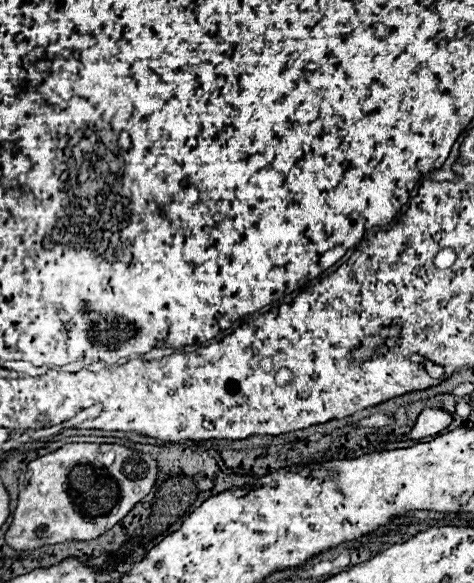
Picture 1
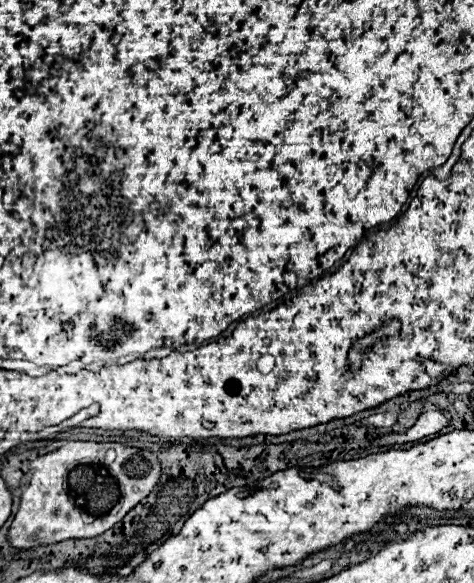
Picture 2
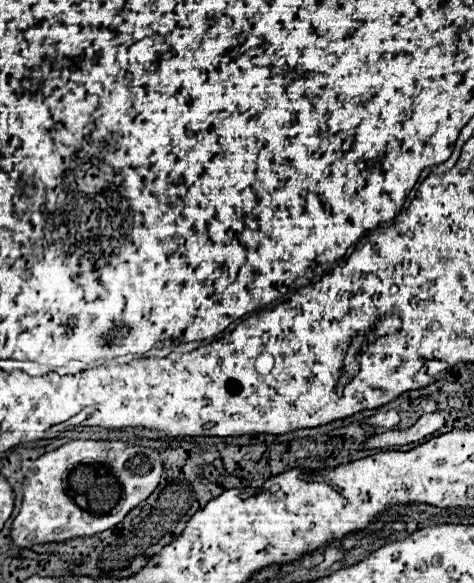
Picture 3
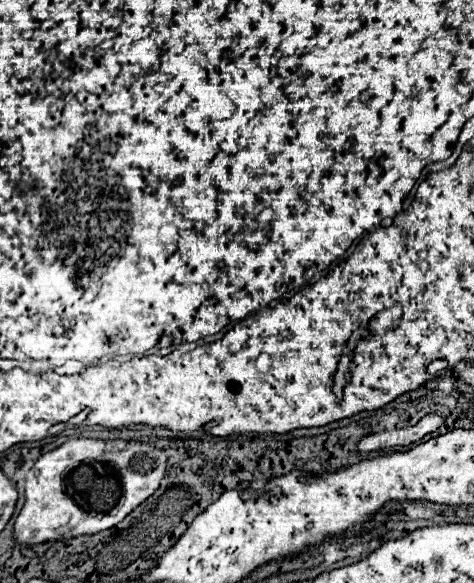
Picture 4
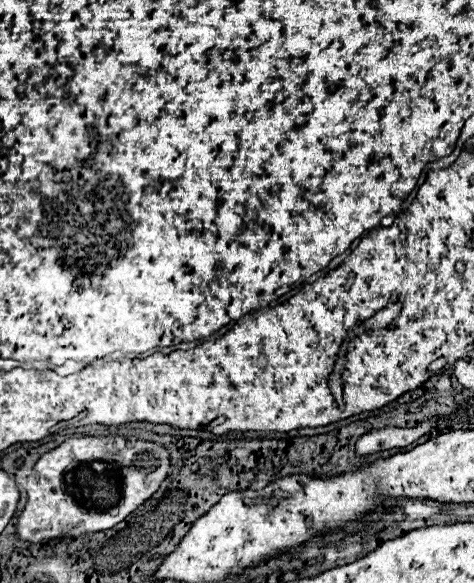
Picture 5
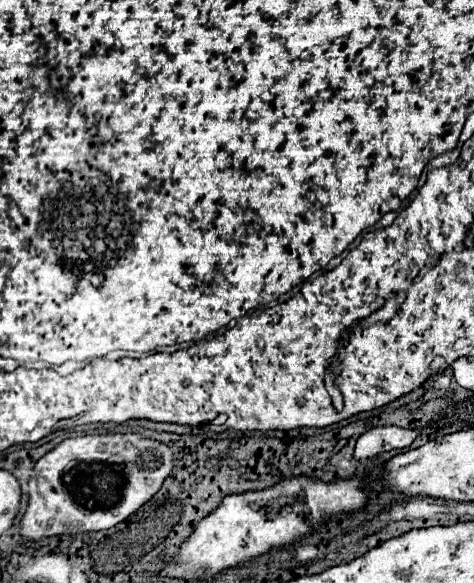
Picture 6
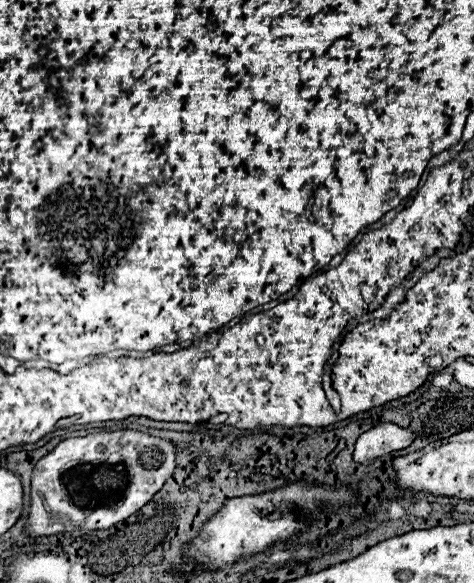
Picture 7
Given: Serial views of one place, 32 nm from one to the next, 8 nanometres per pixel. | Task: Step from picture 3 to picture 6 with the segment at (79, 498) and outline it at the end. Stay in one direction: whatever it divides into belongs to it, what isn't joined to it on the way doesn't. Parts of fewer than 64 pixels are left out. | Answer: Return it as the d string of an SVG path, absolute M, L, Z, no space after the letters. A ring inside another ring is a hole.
M106 434L82 436L60 442L54 450L44 454L28 480L28 508L20 520L20 534L26 540L52 538L62 534L100 532L124 522L142 504L146 504L172 472L172 450L156 440L146 440L138 434Z

